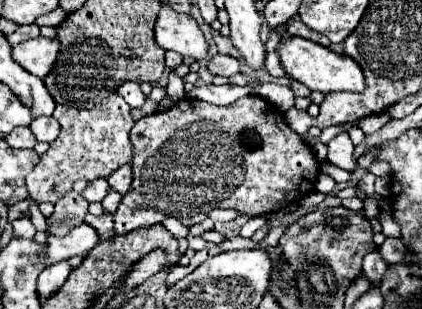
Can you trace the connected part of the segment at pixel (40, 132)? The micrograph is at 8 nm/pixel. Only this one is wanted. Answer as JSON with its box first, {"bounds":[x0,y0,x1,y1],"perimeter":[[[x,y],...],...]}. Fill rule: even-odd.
{"bounds":[31,116,59,142],"perimeter":[[[41,116],[41,118],[35,118],[33,122],[31,122],[31,132],[35,134],[35,138],[39,140],[39,142],[51,142],[51,140],[55,140],[57,138],[57,134],[59,134],[59,122],[53,118],[53,116]]]}

